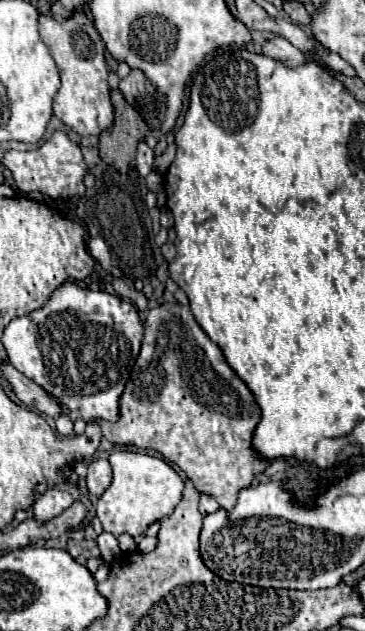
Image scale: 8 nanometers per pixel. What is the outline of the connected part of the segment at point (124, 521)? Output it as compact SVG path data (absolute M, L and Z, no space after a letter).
M113 451L109 463L113 467L113 481L97 501L97 517L103 529L115 537L121 533L129 533L133 537L143 535L153 521L169 515L181 501L183 479L163 459L147 453Z

